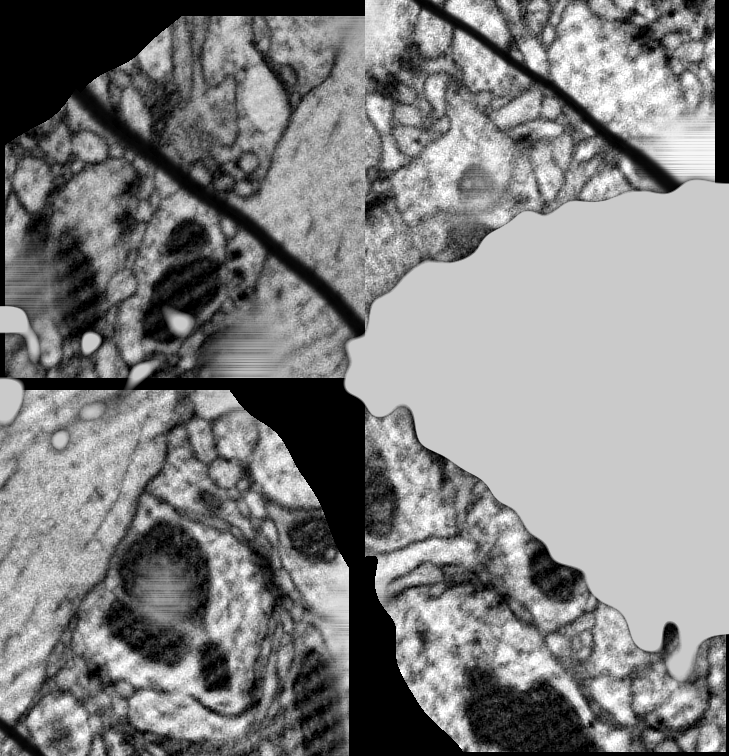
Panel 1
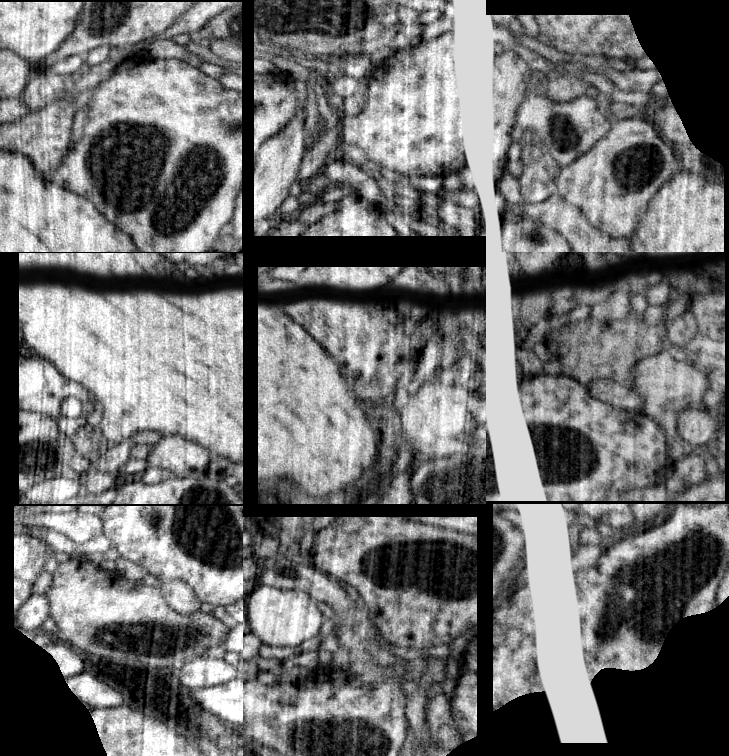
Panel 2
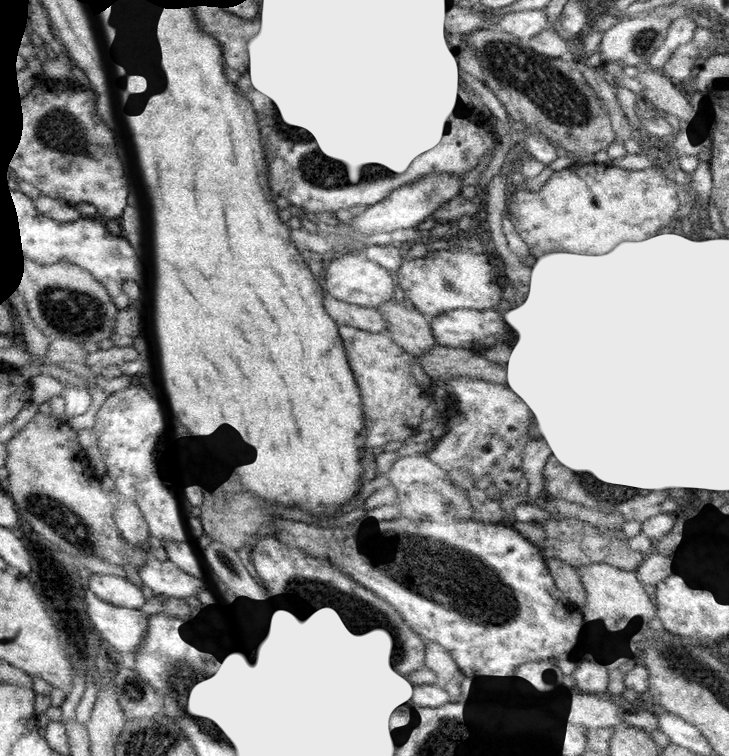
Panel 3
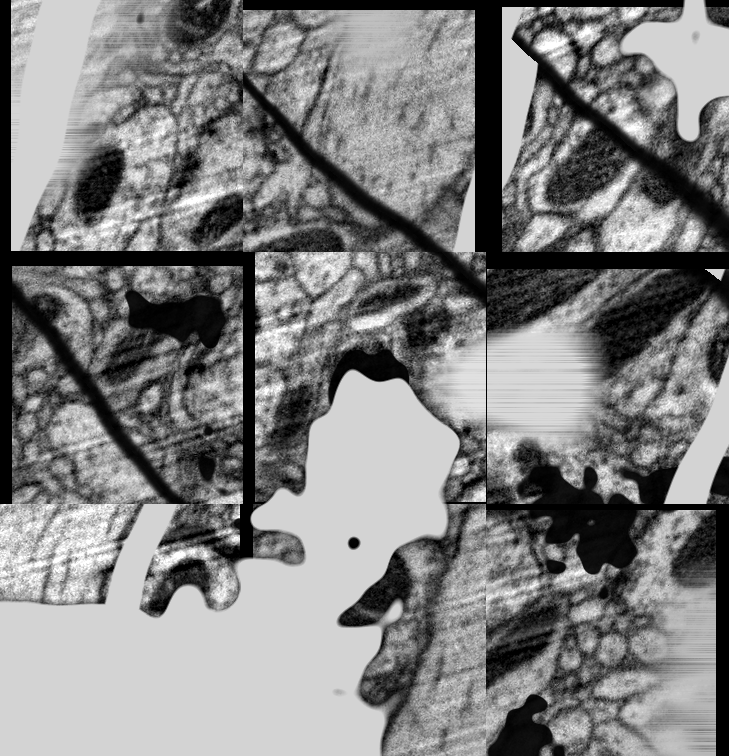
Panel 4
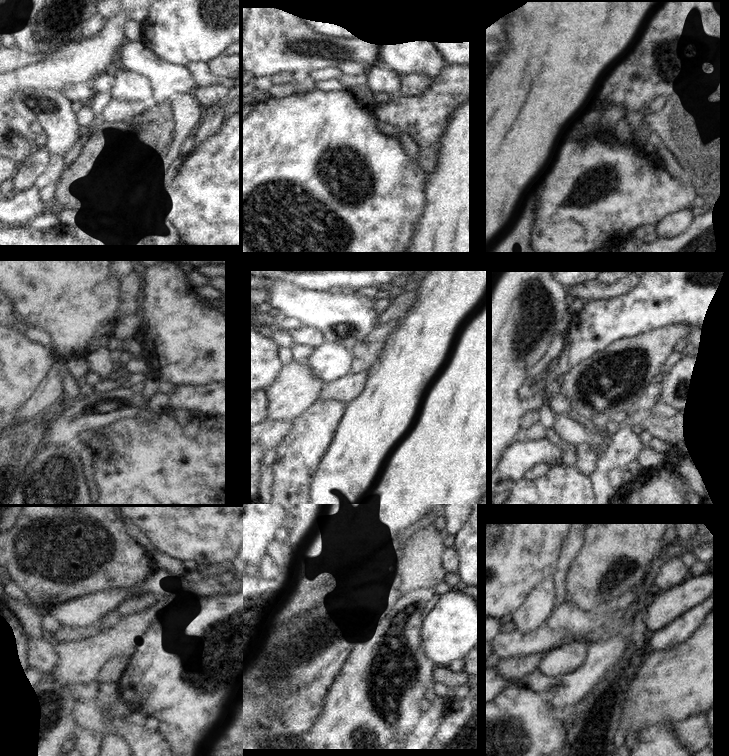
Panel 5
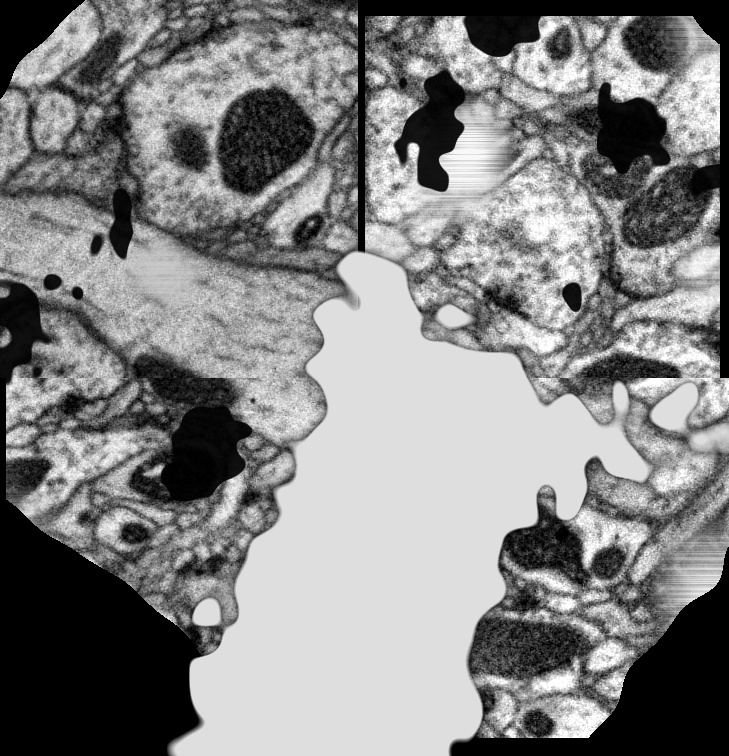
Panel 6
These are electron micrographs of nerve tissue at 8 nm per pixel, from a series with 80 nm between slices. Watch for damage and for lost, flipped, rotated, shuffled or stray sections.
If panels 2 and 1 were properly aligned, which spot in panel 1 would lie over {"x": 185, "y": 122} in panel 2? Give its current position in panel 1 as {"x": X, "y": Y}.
{"x": 214, "y": 620}

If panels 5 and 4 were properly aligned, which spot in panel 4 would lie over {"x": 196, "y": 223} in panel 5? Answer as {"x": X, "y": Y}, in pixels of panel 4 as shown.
{"x": 212, "y": 412}

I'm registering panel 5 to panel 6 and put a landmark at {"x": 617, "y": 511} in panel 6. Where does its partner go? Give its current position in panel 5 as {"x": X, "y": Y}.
{"x": 315, "y": 707}

